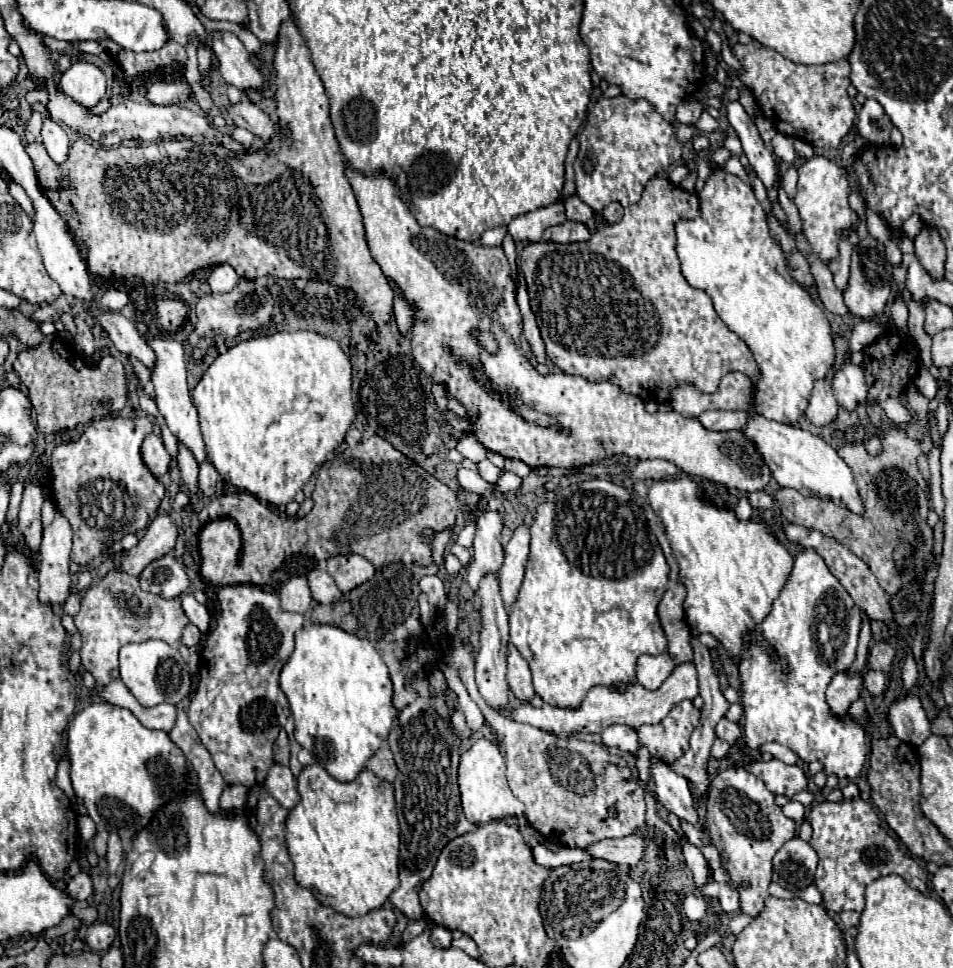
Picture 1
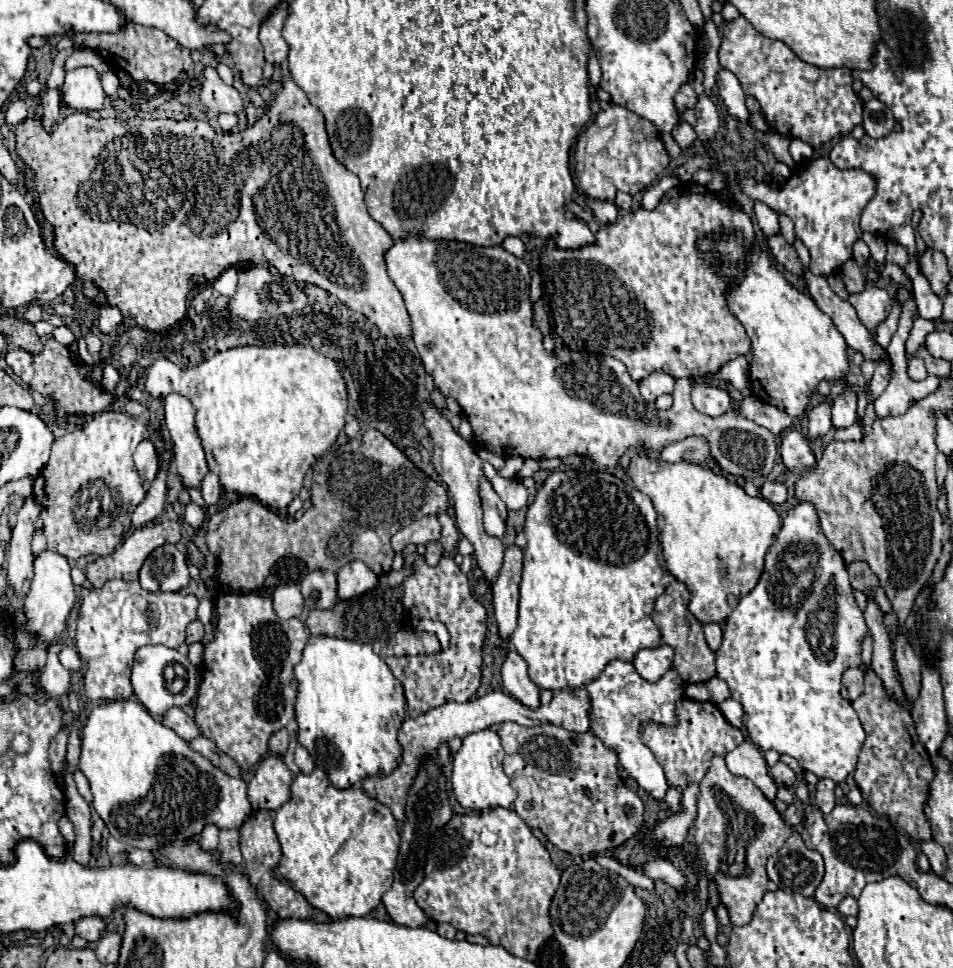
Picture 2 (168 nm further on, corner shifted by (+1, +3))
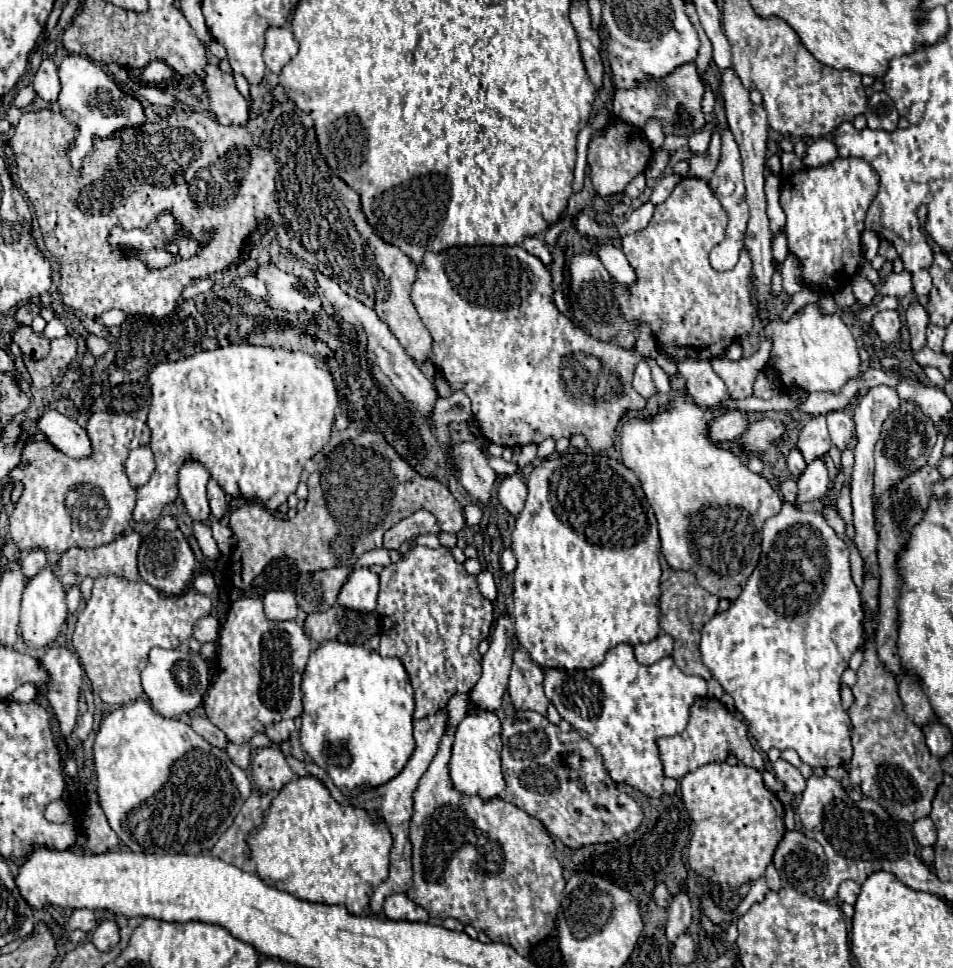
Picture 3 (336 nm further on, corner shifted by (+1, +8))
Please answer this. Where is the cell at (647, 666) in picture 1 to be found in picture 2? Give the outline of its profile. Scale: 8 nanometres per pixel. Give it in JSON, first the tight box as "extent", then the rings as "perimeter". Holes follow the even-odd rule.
{"extent":[632,644,674,682],"perimeter":[[[662,644],[658,648],[640,650],[632,660],[632,664],[644,680],[656,682],[664,676],[666,670],[672,668],[672,658],[674,658],[674,650],[668,644]]]}

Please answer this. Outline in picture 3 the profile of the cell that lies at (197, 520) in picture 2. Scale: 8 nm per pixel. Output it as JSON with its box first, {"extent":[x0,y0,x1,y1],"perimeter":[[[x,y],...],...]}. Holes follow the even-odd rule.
{"extent":[192,521,220,559],"perimeter":[[[194,521],[192,529],[194,529],[194,537],[198,539],[198,545],[200,545],[202,553],[204,553],[206,557],[216,559],[216,557],[220,555],[220,551],[218,551],[218,547],[216,547],[214,537],[212,537],[212,529],[210,529],[206,523],[202,523],[202,521]]]}

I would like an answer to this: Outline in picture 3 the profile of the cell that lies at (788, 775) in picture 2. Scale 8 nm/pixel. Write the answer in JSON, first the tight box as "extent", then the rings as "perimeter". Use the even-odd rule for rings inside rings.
{"extent":[772,759,806,795],"perimeter":[[[778,759],[776,763],[772,763],[772,771],[774,771],[776,779],[778,779],[778,781],[782,781],[782,783],[784,783],[784,787],[786,787],[788,791],[792,791],[794,795],[800,795],[800,793],[804,791],[806,781],[804,781],[802,773],[800,773],[794,765],[786,763],[784,759]]]}

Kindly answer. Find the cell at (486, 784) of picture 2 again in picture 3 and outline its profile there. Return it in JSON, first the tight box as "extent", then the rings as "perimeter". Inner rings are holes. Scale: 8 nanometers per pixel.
{"extent":[450,711,506,799],"perimeter":[[[480,711],[474,715],[468,715],[456,731],[456,739],[452,745],[452,759],[450,759],[450,779],[456,791],[464,795],[478,795],[480,799],[494,799],[500,797],[506,789],[502,769],[500,769],[500,751],[502,751],[502,739],[500,739],[500,721],[490,711]]]}

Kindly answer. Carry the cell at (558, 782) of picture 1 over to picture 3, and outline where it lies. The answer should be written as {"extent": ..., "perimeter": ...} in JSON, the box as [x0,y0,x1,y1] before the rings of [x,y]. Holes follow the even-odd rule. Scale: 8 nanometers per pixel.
{"extent":[502,711,644,849],"perimeter":[[[514,711],[502,721],[502,741],[502,769],[506,781],[504,799],[542,821],[546,829],[566,847],[580,849],[596,843],[610,843],[624,837],[626,833],[632,833],[642,823],[644,815],[638,803],[618,789],[602,765],[600,753],[586,739],[582,739],[576,729],[564,733],[540,713]]]}

